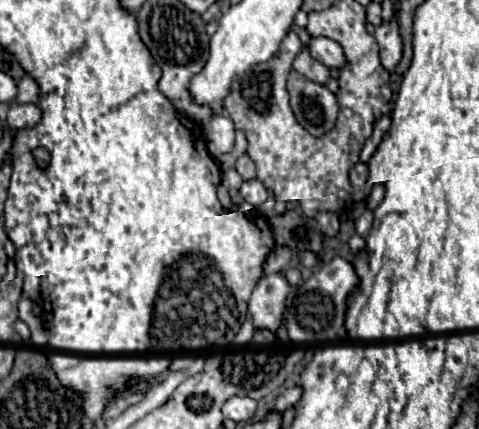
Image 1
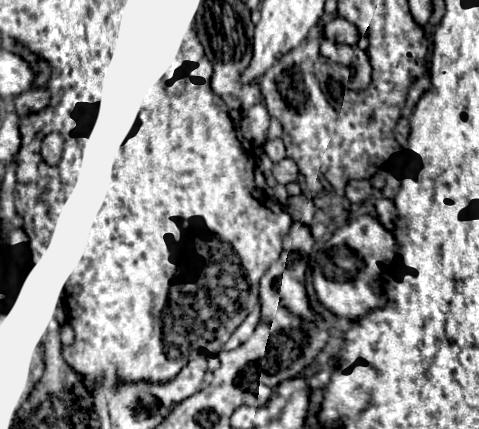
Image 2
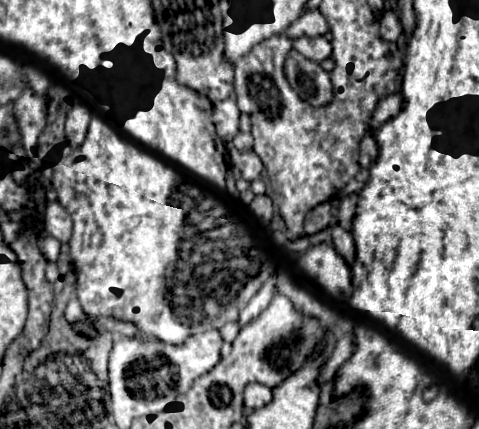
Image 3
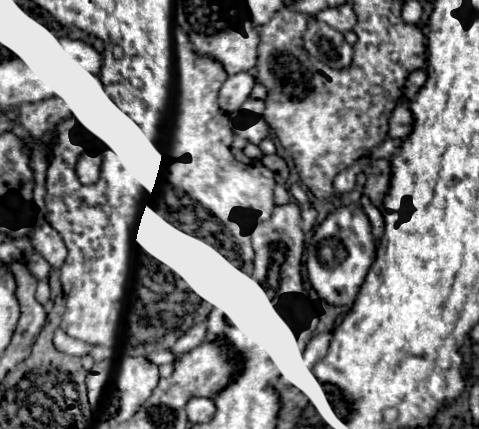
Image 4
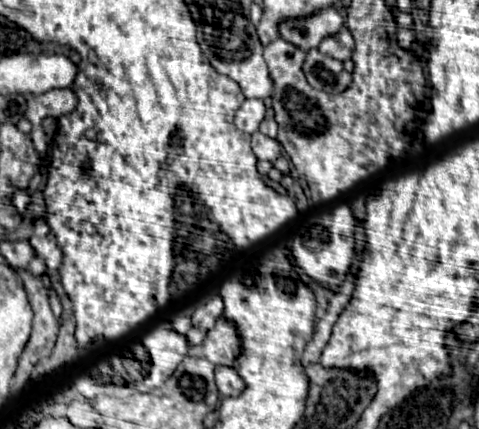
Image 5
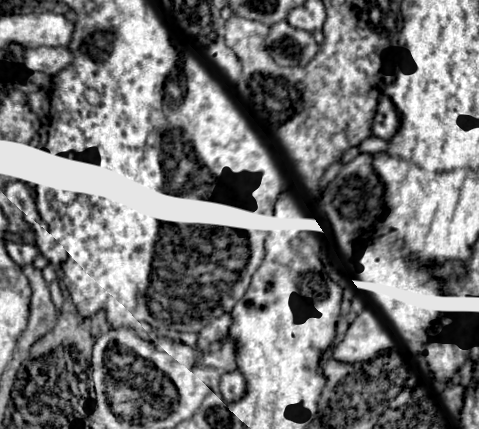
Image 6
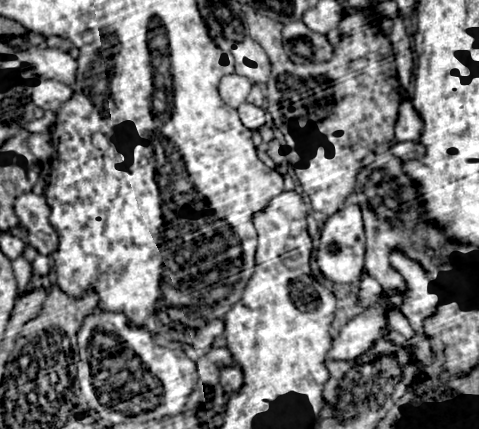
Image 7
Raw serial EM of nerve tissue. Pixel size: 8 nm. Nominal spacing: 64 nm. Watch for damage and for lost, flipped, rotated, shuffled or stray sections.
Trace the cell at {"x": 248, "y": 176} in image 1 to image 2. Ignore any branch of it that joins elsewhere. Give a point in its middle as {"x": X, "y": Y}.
{"x": 274, "y": 149}

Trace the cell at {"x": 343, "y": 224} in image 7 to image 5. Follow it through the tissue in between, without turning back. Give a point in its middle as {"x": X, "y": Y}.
{"x": 324, "y": 244}

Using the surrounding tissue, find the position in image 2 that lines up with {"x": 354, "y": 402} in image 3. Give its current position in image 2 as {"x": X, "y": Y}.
{"x": 353, "y": 407}

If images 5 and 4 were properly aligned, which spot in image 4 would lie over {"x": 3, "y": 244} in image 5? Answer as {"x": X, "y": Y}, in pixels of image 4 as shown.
{"x": 4, "y": 242}

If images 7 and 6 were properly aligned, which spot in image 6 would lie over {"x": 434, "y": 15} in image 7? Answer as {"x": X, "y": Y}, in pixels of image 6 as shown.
{"x": 417, "y": 6}

